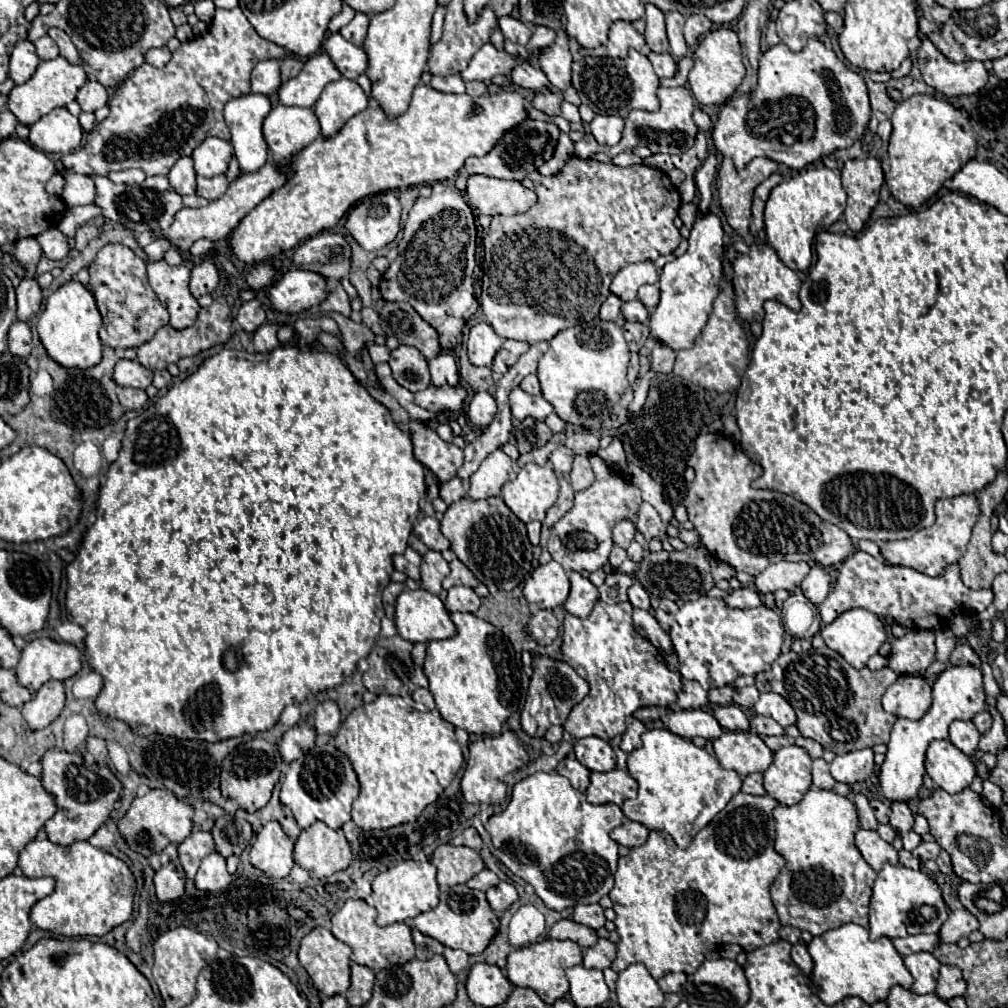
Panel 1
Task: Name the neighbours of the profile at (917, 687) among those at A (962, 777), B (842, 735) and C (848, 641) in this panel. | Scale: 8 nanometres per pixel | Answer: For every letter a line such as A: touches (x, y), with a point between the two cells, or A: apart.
A: apart
B: touches (881, 698)
C: apart

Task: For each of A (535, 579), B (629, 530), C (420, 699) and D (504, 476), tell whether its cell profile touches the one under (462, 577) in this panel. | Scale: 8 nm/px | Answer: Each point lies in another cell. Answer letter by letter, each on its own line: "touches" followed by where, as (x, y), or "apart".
A: apart
B: apart
C: apart
D: apart

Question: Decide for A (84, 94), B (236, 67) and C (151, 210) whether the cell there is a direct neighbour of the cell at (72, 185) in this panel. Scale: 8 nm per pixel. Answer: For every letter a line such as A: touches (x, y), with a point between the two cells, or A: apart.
A: apart
B: touches (77, 173)
C: touches (96, 189)

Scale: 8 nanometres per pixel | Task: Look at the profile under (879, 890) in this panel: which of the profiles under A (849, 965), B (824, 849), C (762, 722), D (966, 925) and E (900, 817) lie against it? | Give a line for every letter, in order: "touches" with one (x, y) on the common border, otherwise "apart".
A: touches (879, 938)
B: touches (870, 899)
C: apart
D: touches (943, 922)
E: apart

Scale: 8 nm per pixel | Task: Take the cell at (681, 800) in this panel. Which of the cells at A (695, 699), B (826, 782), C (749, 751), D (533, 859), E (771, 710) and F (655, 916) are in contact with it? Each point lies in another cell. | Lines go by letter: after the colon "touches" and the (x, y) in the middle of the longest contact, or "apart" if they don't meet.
A: apart
B: apart
C: touches (725, 767)
D: touches (622, 812)
E: apart
F: touches (698, 831)

